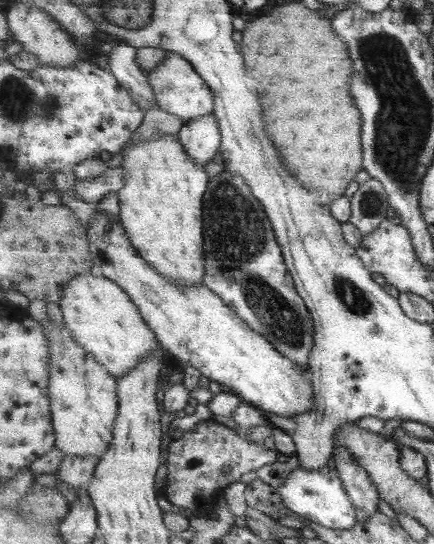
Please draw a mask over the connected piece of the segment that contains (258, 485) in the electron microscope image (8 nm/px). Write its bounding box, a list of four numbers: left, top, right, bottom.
[246,478,291,521]

